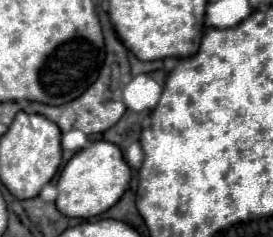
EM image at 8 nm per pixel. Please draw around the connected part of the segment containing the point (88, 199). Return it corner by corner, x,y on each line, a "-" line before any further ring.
98,140
92,146
76,152
68,164
62,168
58,178
58,198
56,206
64,216
70,218
92,218
108,208
112,208
130,184
130,168
124,162
120,148
112,142

